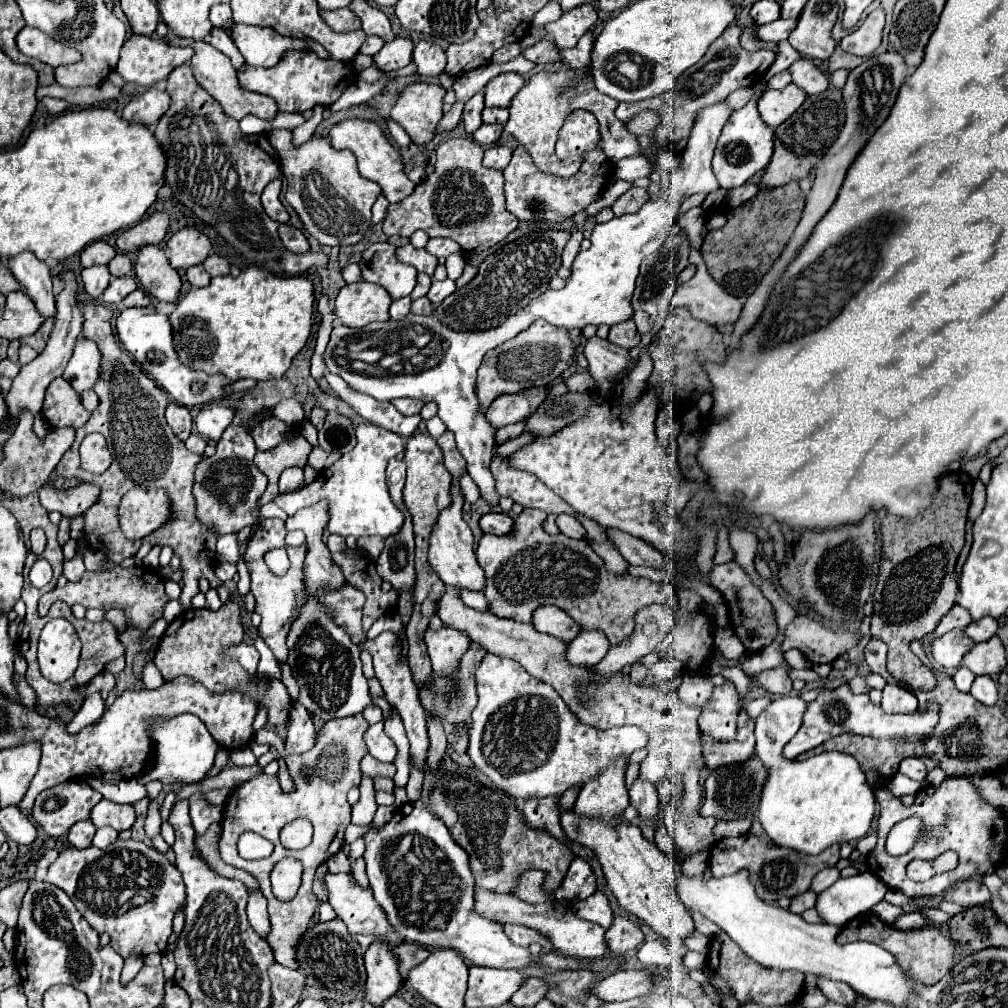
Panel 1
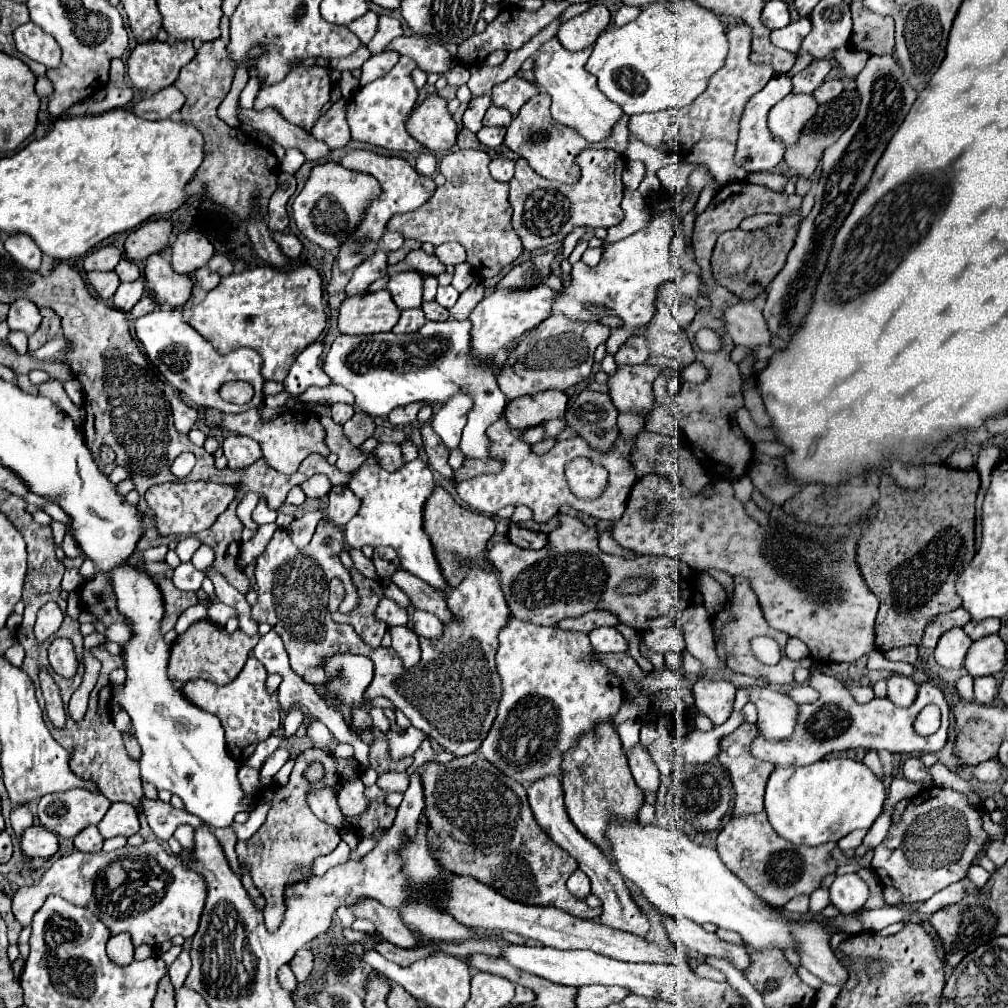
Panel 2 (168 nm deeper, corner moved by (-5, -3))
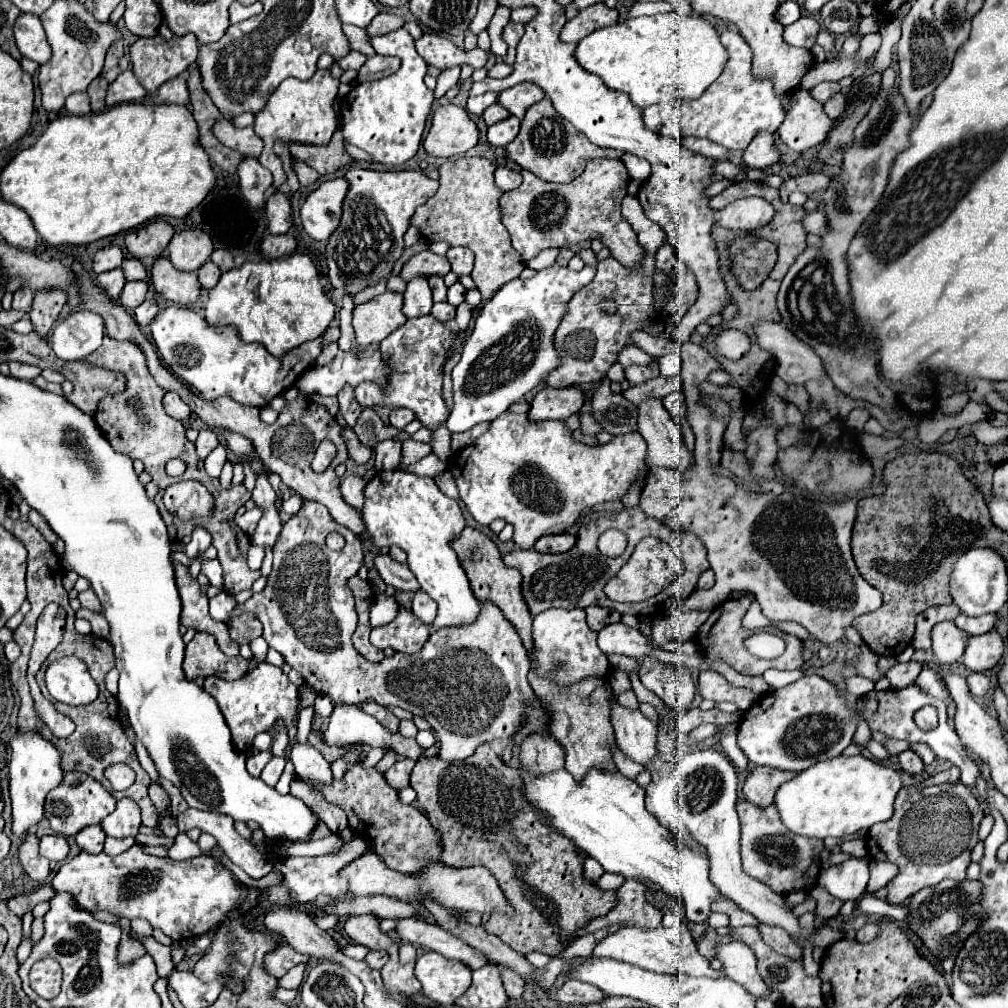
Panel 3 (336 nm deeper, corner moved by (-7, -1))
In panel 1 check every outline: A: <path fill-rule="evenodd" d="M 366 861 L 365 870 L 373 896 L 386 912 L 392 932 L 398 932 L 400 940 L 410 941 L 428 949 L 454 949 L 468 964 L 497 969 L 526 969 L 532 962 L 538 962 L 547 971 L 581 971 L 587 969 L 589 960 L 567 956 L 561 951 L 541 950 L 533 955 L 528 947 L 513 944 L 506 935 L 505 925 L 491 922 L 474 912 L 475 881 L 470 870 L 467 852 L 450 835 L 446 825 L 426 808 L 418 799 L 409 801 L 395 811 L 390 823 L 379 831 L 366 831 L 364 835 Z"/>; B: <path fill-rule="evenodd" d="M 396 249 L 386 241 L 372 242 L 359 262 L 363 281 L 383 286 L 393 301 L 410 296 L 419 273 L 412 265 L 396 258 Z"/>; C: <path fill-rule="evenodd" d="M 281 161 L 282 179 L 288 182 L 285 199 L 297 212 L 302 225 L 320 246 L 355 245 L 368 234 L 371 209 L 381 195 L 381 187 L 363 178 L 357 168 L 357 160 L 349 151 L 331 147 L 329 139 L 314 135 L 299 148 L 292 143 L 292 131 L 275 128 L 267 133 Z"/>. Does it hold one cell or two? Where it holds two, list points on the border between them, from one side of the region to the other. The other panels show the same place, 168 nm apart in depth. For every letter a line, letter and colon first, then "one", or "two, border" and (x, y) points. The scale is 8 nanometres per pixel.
A: one
B: one
C: one

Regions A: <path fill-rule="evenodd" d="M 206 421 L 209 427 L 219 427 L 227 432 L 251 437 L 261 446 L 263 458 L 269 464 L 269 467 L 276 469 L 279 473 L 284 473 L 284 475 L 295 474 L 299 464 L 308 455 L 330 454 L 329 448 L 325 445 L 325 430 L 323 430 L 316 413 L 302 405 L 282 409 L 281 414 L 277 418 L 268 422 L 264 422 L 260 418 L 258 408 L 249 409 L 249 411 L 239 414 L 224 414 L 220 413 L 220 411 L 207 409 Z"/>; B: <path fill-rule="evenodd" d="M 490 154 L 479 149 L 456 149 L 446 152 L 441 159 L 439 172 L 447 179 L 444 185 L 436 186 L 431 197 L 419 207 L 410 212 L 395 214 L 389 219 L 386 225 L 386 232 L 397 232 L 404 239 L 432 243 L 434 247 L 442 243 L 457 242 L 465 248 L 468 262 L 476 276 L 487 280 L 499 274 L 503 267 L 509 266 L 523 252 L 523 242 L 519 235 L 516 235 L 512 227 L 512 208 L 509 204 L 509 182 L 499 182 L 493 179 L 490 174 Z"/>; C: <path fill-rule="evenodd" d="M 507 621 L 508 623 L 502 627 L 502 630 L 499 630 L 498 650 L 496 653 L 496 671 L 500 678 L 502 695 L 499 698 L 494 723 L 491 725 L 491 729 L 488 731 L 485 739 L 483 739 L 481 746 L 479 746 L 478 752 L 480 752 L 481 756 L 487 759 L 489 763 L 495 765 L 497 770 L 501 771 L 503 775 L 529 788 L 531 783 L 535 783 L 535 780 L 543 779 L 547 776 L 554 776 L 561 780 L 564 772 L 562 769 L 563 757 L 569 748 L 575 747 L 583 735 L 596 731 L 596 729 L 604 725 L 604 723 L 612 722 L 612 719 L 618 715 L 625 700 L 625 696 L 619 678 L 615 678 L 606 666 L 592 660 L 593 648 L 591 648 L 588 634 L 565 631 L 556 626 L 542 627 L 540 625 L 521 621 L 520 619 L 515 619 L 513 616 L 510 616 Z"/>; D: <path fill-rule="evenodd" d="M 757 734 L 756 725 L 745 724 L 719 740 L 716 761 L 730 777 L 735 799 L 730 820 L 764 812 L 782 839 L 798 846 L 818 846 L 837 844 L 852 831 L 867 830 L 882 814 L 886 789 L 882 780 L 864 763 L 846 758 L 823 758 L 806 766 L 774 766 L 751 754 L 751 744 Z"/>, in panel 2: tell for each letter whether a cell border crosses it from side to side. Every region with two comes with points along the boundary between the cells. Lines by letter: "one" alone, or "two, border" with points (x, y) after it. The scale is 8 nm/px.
A: one
B: one
C: one
D: two, border (774, 766), (768, 774), (765, 784), (763, 793), (764, 811)

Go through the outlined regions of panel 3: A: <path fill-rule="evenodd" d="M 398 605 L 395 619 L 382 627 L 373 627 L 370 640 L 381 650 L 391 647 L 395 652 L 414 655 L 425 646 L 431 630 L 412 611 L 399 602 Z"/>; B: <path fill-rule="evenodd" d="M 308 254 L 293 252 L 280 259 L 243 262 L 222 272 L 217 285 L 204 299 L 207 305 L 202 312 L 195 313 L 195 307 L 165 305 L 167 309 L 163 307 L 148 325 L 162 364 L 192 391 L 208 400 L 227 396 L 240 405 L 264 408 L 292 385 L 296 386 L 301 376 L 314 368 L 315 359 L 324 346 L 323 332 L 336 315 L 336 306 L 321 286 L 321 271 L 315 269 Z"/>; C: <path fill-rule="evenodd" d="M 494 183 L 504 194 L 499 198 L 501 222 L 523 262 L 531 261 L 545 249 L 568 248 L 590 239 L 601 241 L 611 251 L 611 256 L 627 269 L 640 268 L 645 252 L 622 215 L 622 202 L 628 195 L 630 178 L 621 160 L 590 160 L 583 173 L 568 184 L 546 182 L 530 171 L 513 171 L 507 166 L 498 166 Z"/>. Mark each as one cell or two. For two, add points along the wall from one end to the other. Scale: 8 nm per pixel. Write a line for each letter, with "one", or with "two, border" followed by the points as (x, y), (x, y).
A: one
B: two, border (202, 312), (211, 324), (231, 324), (243, 340), (260, 342), (275, 356), (321, 336)
C: two, border (519, 170), (521, 176), (519, 186), (504, 194)

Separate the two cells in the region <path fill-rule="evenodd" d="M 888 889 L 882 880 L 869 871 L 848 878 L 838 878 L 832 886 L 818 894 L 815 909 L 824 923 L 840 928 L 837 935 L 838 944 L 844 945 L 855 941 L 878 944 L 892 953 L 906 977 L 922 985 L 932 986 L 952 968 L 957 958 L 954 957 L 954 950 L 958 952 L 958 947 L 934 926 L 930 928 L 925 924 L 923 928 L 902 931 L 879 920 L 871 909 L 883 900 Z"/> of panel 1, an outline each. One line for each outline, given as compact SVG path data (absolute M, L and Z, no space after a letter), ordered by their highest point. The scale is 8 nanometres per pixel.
M869 871L858 873L858 875L848 878L838 878L832 886L818 894L815 909L824 920L824 923L832 924L839 928L845 927L849 920L853 920L856 916L871 911L874 905L883 900L884 894L886 894L888 889L882 880L879 880L878 877Z
M872 911L856 916L853 920L849 920L845 927L840 928L837 935L838 944L844 945L855 941L872 942L878 944L884 950L888 950L892 953L896 962L901 965L901 972L904 972L906 977L926 986L932 986L946 976L957 958L957 956L954 957L954 950L958 952L955 943L950 938L946 938L934 926L930 928L925 924L923 928L902 931L885 924Z

